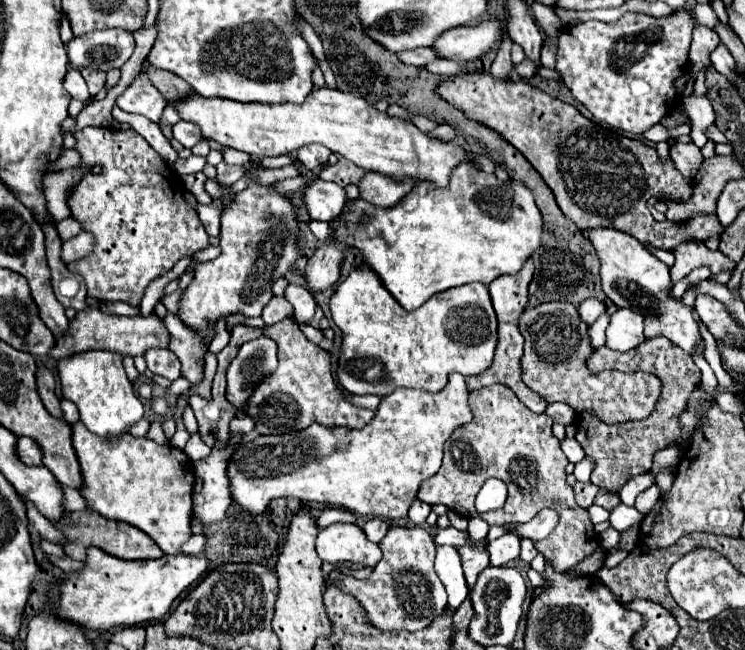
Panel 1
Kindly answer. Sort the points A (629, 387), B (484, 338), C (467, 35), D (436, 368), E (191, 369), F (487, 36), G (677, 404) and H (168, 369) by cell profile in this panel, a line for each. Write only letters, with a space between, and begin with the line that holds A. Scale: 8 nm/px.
A
B D
C F
E
G
H

